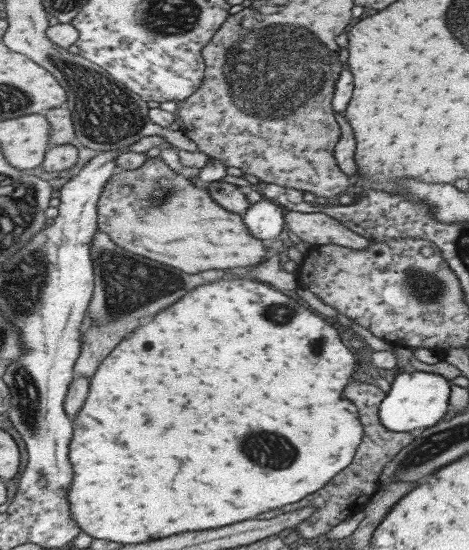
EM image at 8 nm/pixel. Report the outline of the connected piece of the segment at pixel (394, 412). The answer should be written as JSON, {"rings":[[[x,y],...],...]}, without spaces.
{"rings":[[[403,369],[391,383],[386,399],[381,405],[382,423],[395,432],[419,432],[437,426],[451,406],[452,384],[438,373]]]}

